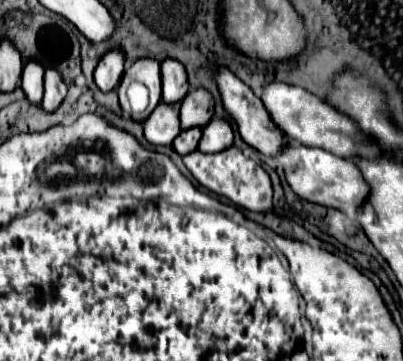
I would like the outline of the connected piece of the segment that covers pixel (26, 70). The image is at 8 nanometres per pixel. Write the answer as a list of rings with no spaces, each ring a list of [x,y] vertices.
[[[29,58],[29,62],[25,62],[23,66],[21,88],[29,98],[29,102],[41,102],[43,98],[43,72],[45,68],[35,58]]]

